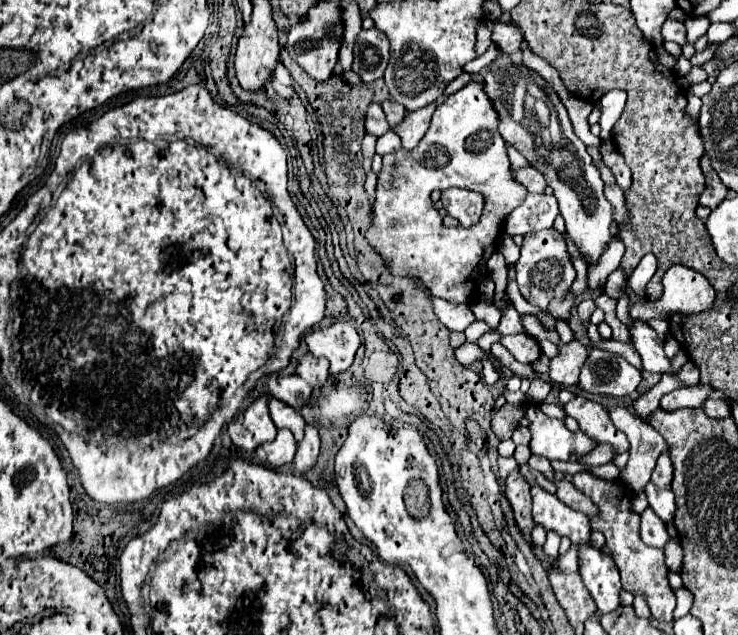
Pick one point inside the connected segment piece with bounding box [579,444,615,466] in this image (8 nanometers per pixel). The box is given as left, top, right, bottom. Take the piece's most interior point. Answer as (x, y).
(602, 454)

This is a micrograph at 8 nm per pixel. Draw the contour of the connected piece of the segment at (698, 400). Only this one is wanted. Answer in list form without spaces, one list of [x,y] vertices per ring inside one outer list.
[[[681,386],[669,394],[665,394],[661,398],[661,408],[663,410],[679,410],[679,408],[701,408],[701,404],[707,400],[707,396],[711,394],[711,386]]]

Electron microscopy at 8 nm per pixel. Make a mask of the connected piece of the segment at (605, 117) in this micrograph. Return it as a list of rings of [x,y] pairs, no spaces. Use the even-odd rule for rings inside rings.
[[[617,89],[607,92],[600,99],[600,104],[602,106],[602,113],[599,120],[602,129],[600,137],[602,144],[605,144],[605,146],[611,146],[611,144],[613,144],[613,148],[615,148],[613,139],[611,138],[611,130],[620,118],[626,105],[626,101],[626,92]]]

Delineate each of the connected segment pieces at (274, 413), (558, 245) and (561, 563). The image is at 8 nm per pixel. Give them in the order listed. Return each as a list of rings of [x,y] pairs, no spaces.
[[[271,398],[269,400],[269,412],[271,412],[271,420],[275,422],[277,428],[287,428],[293,432],[295,440],[301,440],[303,438],[303,428],[305,428],[305,420],[303,416],[287,406],[285,402],[279,402],[277,398]]]
[[[555,228],[541,230],[541,232],[529,232],[521,246],[521,258],[515,264],[515,280],[519,284],[519,290],[523,298],[541,310],[547,310],[547,304],[555,296],[563,296],[573,280],[575,280],[575,268],[569,262],[565,236],[559,234]]]
[[[571,546],[571,550],[569,550],[565,556],[559,556],[559,558],[555,560],[555,564],[557,564],[559,572],[565,572],[565,574],[577,572],[579,560],[577,560],[577,550],[575,550],[575,546]]]

